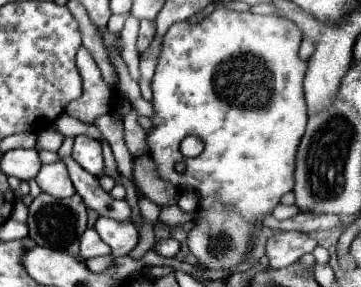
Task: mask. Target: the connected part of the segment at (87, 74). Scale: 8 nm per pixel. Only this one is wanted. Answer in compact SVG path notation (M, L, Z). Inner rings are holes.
M86 47L78 49L76 65L78 65L78 71L80 71L80 77L82 77L84 93L82 93L80 99L72 101L66 107L64 113L74 117L74 119L78 119L78 121L82 121L82 123L94 125L94 121L98 117L102 117L102 115L112 111L114 95L108 89L108 85L104 83L102 73L100 73L96 61L92 59L92 55L88 53Z

